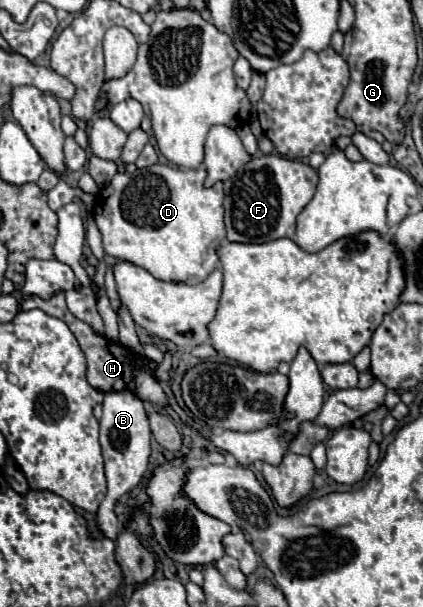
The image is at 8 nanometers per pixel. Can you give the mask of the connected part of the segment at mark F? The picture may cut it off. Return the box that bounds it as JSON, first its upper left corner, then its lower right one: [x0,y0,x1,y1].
[225,155,317,243]

